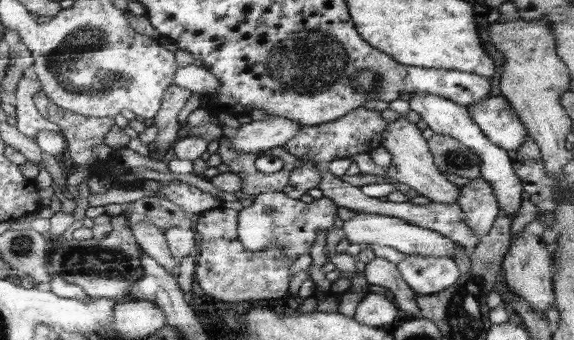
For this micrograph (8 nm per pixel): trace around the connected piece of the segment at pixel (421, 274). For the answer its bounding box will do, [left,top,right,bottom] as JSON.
[396,255,462,295]

